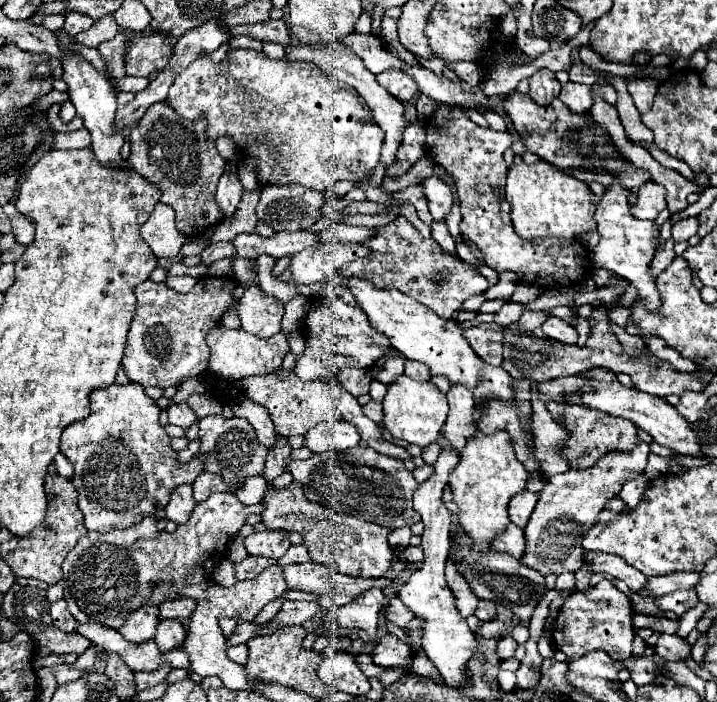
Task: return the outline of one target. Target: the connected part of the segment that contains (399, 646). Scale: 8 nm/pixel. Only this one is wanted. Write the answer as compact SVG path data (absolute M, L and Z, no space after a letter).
M386 634L382 638L376 640L376 646L372 650L372 662L376 666L396 666L396 664L404 664L410 658L408 654L408 644L392 634Z

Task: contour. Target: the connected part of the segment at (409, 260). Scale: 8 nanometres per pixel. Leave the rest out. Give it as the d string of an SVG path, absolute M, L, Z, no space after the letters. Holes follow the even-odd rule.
M398 216L384 228L378 228L378 236L366 240L366 244L370 246L372 254L368 258L350 262L342 274L336 274L338 284L342 284L346 276L358 276L374 282L380 288L396 288L402 294L408 294L410 298L416 298L418 302L430 306L442 318L452 318L452 314L462 306L466 298L490 288L486 278L478 276L480 272L476 268L442 250L432 238L422 238L420 232L404 216ZM428 274L442 274L444 282L434 284Z

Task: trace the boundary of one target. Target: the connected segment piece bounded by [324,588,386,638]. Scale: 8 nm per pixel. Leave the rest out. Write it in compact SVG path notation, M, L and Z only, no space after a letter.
M370 588L370 590L362 592L350 604L326 612L324 618L330 624L334 622L342 628L358 628L358 630L364 630L366 634L370 634L372 638L376 638L378 616L384 606L386 606L386 596L382 594L382 590Z

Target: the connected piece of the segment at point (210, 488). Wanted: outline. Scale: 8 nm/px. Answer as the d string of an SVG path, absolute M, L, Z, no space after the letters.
M202 472L196 478L196 482L192 484L192 488L194 488L194 500L196 502L206 500L214 492L224 492L224 490L232 492L232 486L224 486L224 482L218 474L208 474L208 472Z

